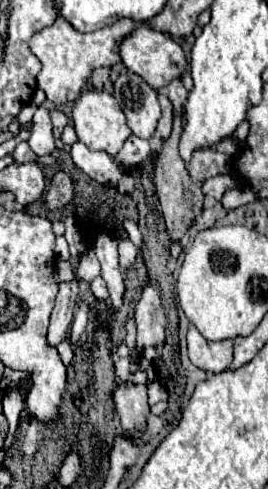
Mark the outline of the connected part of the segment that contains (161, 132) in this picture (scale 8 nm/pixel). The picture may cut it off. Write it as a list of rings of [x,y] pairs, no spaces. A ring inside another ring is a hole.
[[[158,94],[158,102],[162,106],[162,118],[158,122],[154,138],[156,140],[166,140],[170,136],[170,130],[172,130],[172,114],[174,114],[174,110],[172,110],[172,104],[170,104],[170,100],[166,96]]]

